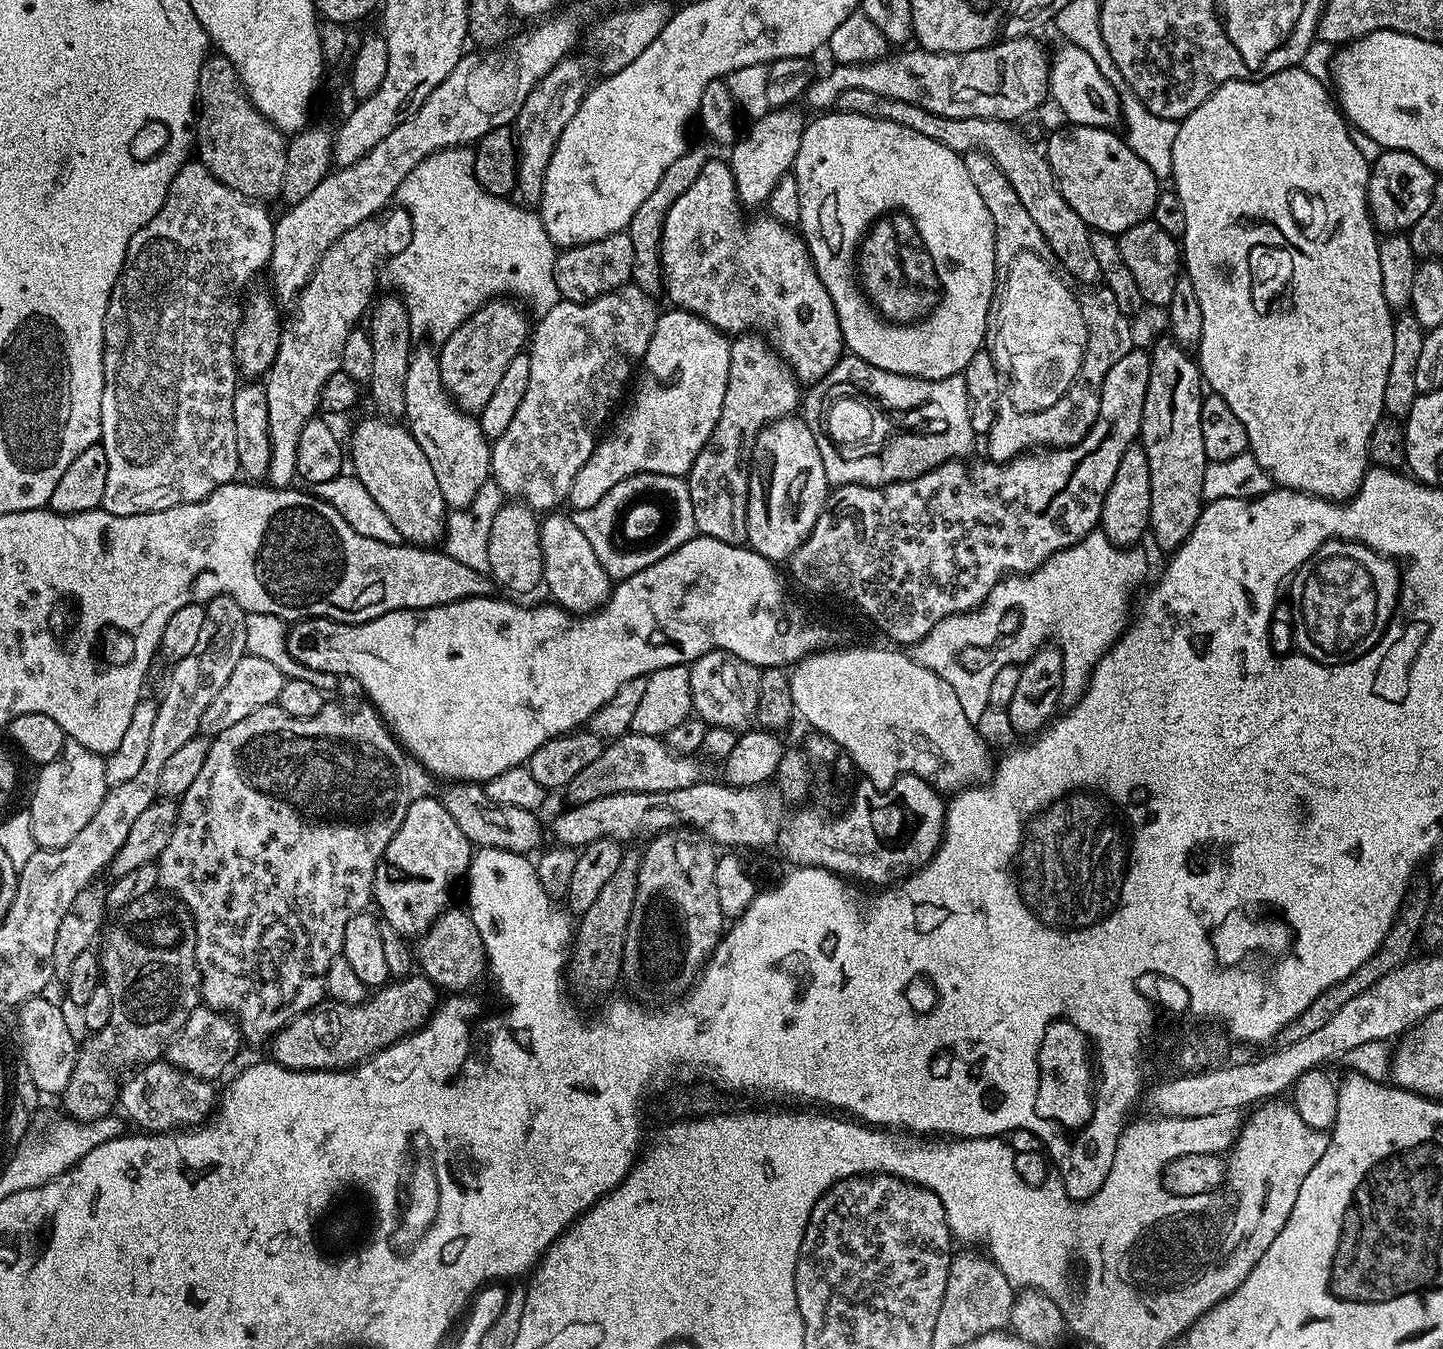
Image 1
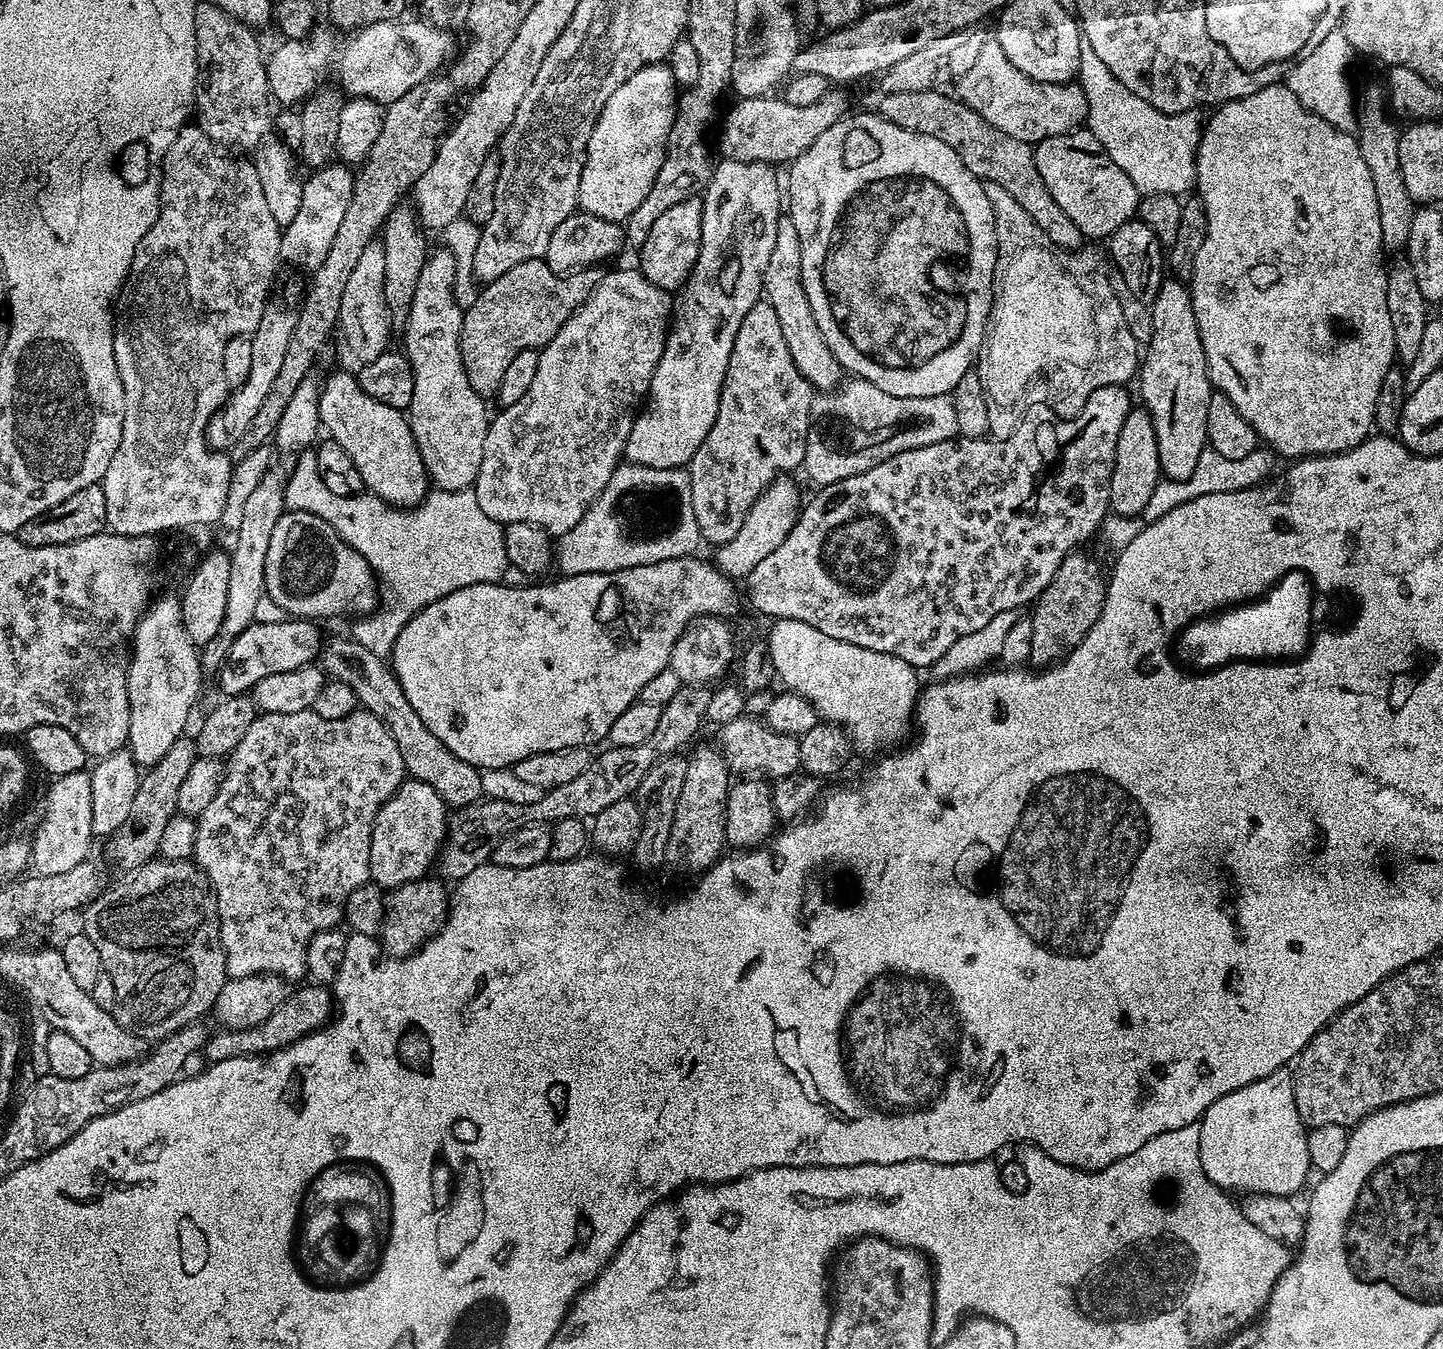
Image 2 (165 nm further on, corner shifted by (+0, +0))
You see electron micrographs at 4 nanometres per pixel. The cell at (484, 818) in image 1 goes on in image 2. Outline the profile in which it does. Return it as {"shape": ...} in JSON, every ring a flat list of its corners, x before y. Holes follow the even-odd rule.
{"shape":[[336,636,329,644,327,641,323,645,318,660,331,679,346,682,346,686,354,690,356,703,363,711,384,721,394,742,398,742,398,754,402,754,404,771,411,779,426,782,426,786,438,790,440,797,452,810,475,804,484,796,480,781,481,769,470,766,470,762,462,762,458,754,454,754,442,741,434,738,434,734,430,734,426,722,422,722,414,706,410,706,391,663,385,657,366,650,366,646,354,638,348,637,347,640,344,636]]}

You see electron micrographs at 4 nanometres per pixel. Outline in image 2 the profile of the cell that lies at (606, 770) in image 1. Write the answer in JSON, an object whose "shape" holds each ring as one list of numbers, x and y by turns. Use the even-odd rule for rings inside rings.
{"shape":[[745,714,734,718,734,722,719,725,718,732,720,732,718,747,724,753,728,771,737,777,767,778,775,782,786,776,797,775,801,771,799,739,770,730,763,719]]}

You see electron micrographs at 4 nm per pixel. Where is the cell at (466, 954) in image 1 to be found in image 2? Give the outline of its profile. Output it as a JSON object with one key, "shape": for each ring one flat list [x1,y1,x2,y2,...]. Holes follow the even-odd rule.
{"shape":[[432,879,406,882,391,889,384,909,384,921,378,933,380,947,391,959,404,960,420,951,421,946,431,940,448,919,449,889,444,889,445,885,439,879]]}

